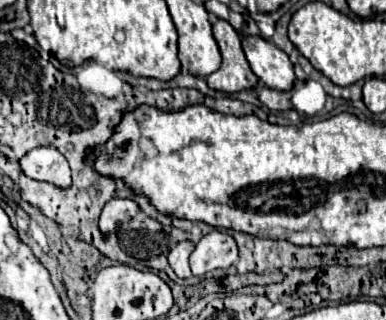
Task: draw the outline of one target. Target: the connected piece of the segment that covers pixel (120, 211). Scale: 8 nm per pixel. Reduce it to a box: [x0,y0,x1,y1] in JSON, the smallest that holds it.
[99,200,139,236]

